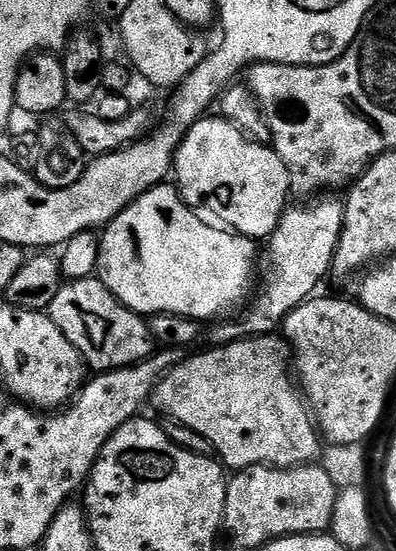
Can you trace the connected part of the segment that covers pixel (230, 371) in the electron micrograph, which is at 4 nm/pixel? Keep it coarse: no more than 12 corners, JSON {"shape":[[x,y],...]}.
{"shape":[[274,335],[180,359],[164,417],[228,469],[318,461]]}

